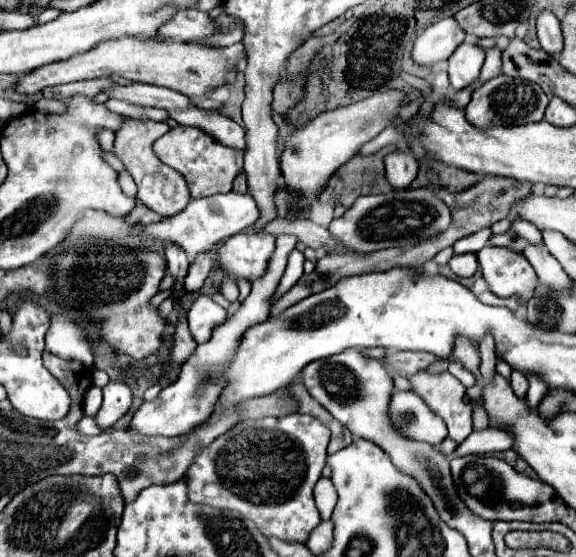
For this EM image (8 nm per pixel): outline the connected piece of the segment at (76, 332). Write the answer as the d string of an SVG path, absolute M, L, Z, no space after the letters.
M67 317L51 319L51 327L45 335L45 351L61 359L77 359L83 367L93 367L93 355L83 329Z

